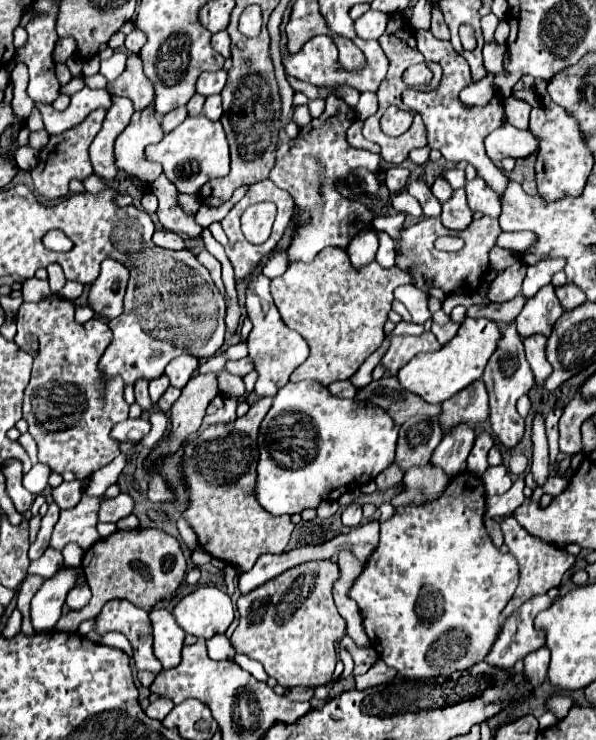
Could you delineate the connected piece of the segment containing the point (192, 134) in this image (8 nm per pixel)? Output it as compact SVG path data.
M205 115L187 117L157 145L149 145L147 157L163 165L165 177L177 187L179 193L189 193L189 195L199 195L199 189L209 179L225 177L229 173L229 145L221 121L211 121Z

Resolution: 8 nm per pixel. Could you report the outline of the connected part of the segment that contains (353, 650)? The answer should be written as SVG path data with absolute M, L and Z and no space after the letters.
M343 637L341 639L341 645L353 655L353 661L355 661L355 669L353 669L353 675L363 675L371 669L371 665L379 659L377 651L373 647L357 647L353 643L353 639L349 637Z

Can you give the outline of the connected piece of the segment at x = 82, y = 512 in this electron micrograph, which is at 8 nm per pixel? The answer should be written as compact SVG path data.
M83 495L83 499L75 507L61 511L51 535L51 547L63 549L71 541L81 547L91 547L99 539L99 533L95 529L99 503L99 497Z

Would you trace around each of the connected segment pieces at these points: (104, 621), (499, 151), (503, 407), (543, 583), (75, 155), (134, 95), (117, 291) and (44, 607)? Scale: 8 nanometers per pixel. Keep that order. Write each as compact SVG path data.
M115 599L109 601L97 615L97 633L119 631L133 645L133 661L139 671L159 673L163 667L153 655L153 629L149 621L149 611L135 607L129 601Z
M503 123L485 139L485 149L491 161L501 161L505 157L525 159L537 153L539 139L531 133L531 129L517 129Z
M507 325L501 329L501 339L497 343L495 353L491 355L485 373L483 373L483 381L487 385L489 391L489 419L491 419L491 427L493 427L493 435L505 445L505 447L515 447L525 431L525 421L523 417L517 413L515 403L521 395L525 395L531 387L533 387L533 373L529 371L529 363L525 359L525 351L523 351L523 337L517 333L515 325Z
M509 517L505 521L501 521L501 529L505 535L505 545L509 547L509 551L517 557L519 561L519 569L521 569L521 579L519 579L519 587L513 595L513 599L507 603L507 607L503 609L503 617L509 617L513 611L517 611L527 599L535 597L535 595L543 595L553 587L559 587L565 571L575 563L575 556L569 555L567 551L557 551L555 547L549 547L545 543L541 543L539 539L533 539L533 535L529 535L525 529L521 529L521 525Z
M95 109L91 111L83 123L75 125L73 129L57 135L57 137L51 137L49 143L41 149L41 155L39 155L39 165L31 171L31 177L33 177L33 183L35 183L35 189L41 197L45 199L61 199L69 193L69 181L71 179L79 179L83 181L85 177L89 177L93 171L91 171L91 159L89 159L89 145L91 141L95 139L95 135L99 133L101 129L101 123L105 119L107 111L105 109Z
M129 53L125 71L107 85L107 91L115 97L127 97L135 109L145 109L153 101L153 85L143 73L143 63L137 53Z
M113 259L101 263L101 275L91 285L89 305L101 319L115 319L123 313L123 297L127 291L129 269Z
M63 567L53 579L47 579L31 601L31 623L37 633L53 631L61 613L67 593L77 585L81 567Z

